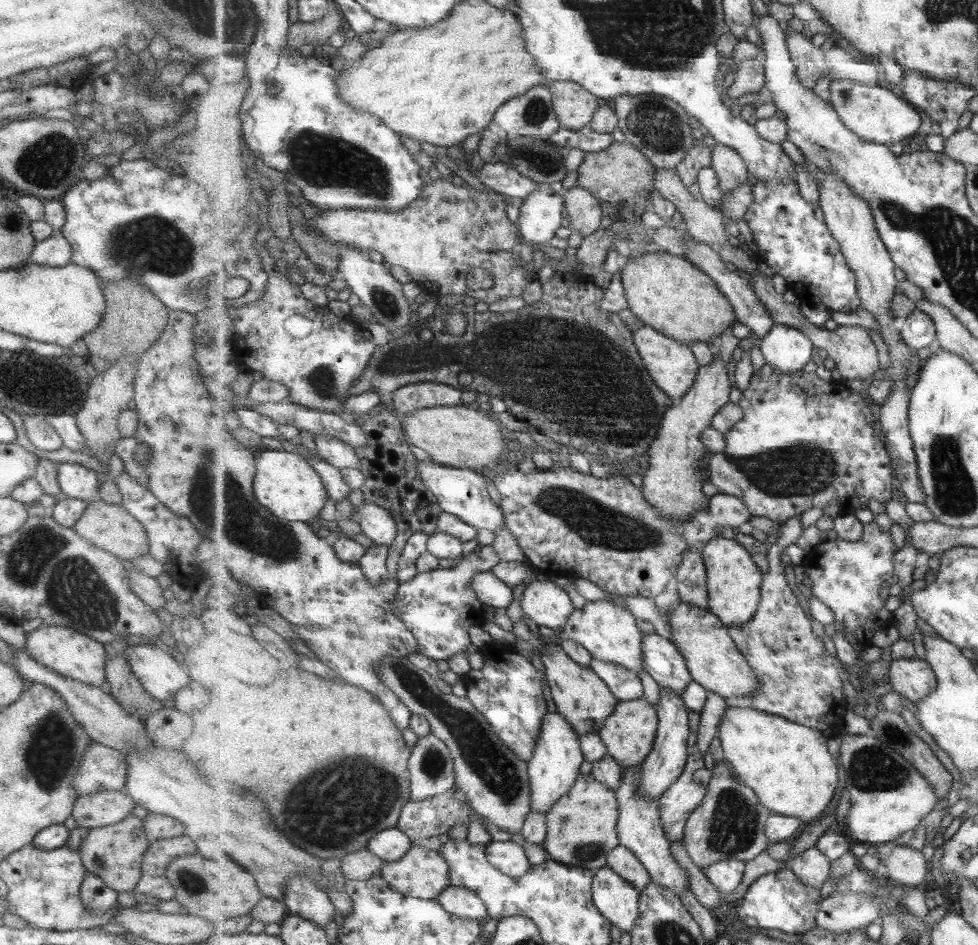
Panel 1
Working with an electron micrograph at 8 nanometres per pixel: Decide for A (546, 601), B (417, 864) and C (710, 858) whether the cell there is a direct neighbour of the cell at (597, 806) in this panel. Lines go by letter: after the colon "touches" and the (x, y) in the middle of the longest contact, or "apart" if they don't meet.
A: apart
B: apart
C: apart

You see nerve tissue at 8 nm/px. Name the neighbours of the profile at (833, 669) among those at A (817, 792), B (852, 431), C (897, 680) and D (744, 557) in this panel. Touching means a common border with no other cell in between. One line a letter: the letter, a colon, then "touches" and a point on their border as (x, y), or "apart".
A: touches (783, 716)
B: touches (789, 519)
C: apart
D: touches (757, 608)

